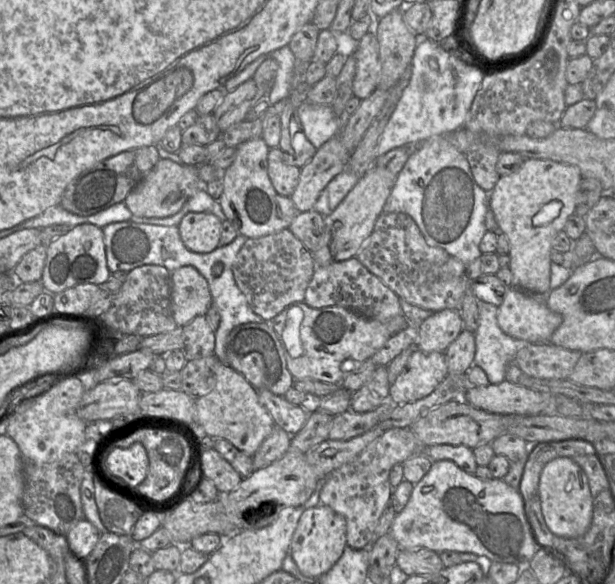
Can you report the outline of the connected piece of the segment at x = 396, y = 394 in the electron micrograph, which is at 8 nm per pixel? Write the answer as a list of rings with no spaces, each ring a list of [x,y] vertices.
[[[414,347],[412,353],[389,388],[392,404],[406,404],[429,395],[446,377],[444,352],[424,352]]]

